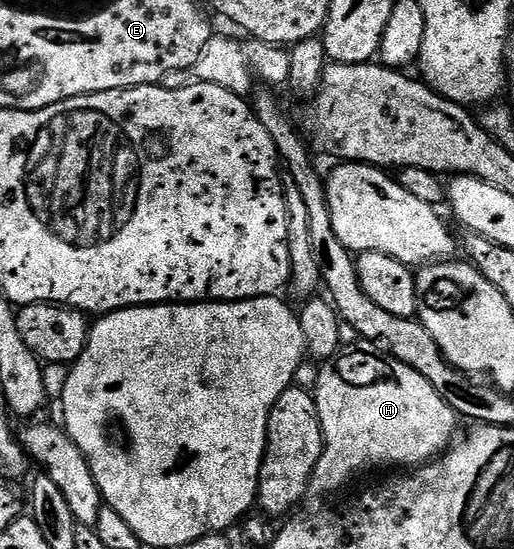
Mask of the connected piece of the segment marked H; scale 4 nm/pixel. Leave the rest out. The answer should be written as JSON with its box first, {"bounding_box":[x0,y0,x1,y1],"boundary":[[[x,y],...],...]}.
{"bounding_box":[309,340,460,495],"boundary":[[[354,340],[351,346],[349,344],[343,345],[333,358],[325,359],[321,363],[321,366],[322,371],[318,374],[318,387],[313,387],[312,393],[318,405],[318,419],[322,425],[322,455],[316,464],[314,475],[310,481],[309,493],[311,495],[334,494],[341,486],[348,485],[350,478],[364,473],[365,470],[382,470],[385,466],[398,466],[394,468],[417,468],[419,466],[425,466],[426,463],[433,462],[435,458],[445,454],[455,441],[456,435],[454,433],[458,430],[460,415],[440,396],[440,392],[436,392],[436,388],[432,388],[432,384],[428,384],[428,380],[424,380],[424,376],[420,376],[420,372],[408,368],[408,364],[396,360],[391,354],[384,353],[373,342]]]}

